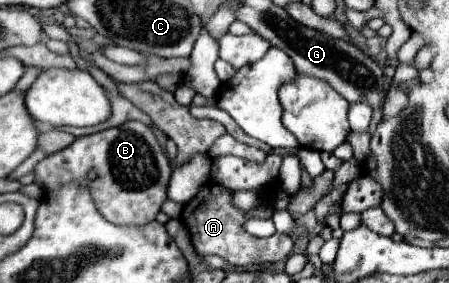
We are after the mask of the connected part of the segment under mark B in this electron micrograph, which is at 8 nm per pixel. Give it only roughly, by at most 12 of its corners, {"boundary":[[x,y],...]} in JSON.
{"boundary":[[128,120],[76,138],[34,168],[48,190],[86,180],[100,214],[146,226],[170,162],[150,126]]}

